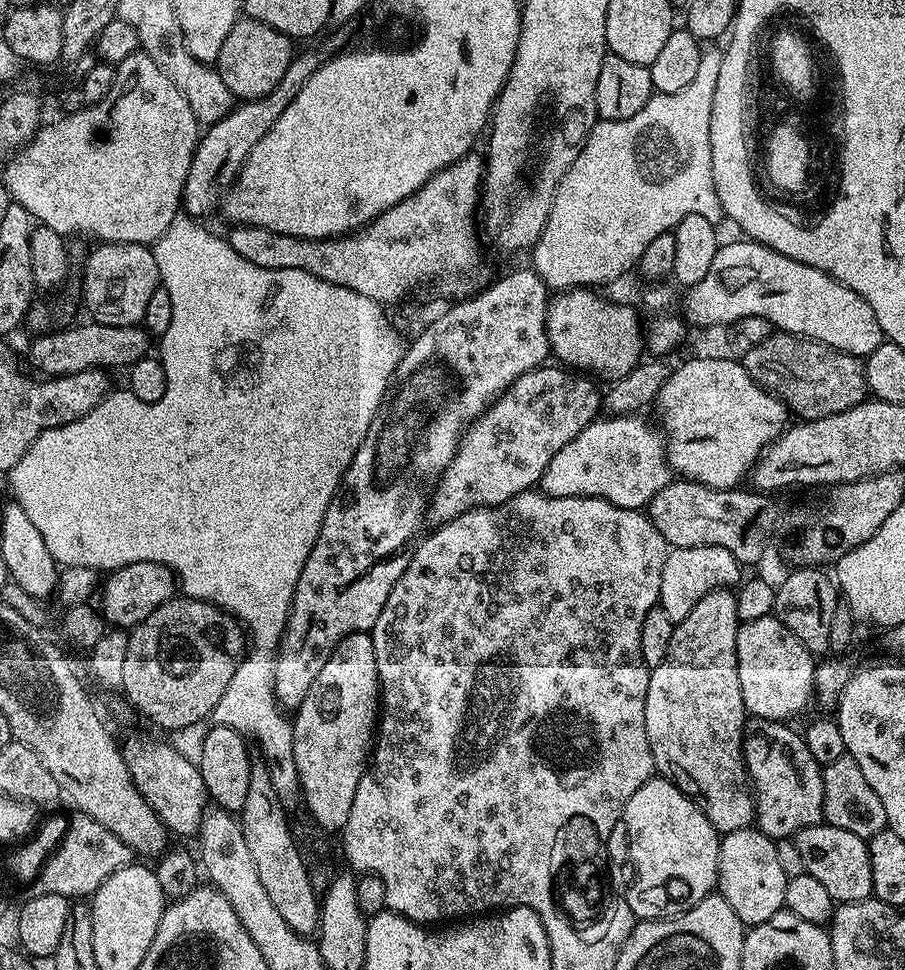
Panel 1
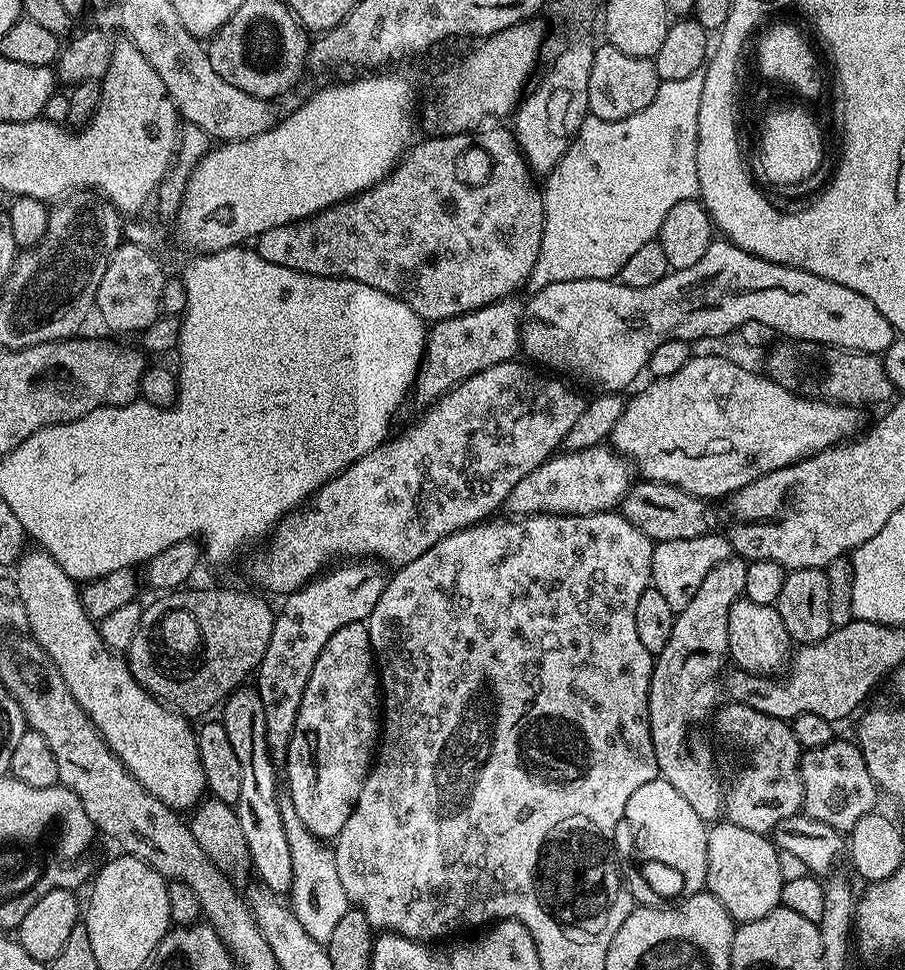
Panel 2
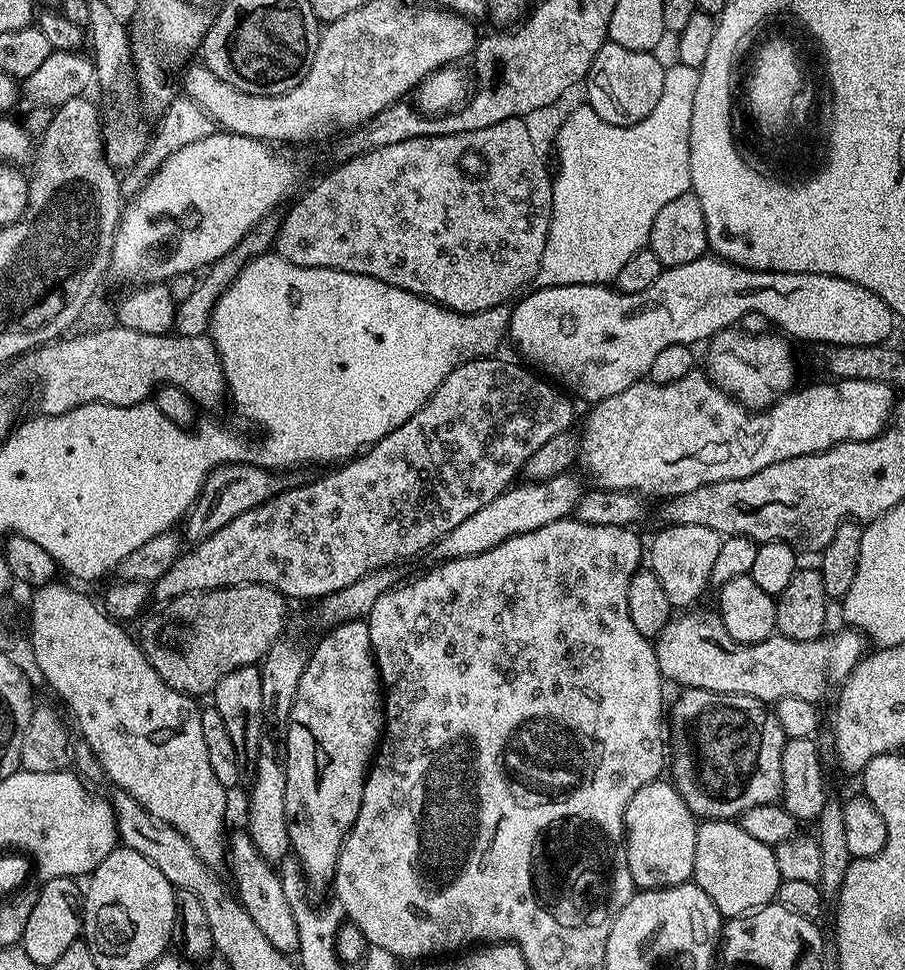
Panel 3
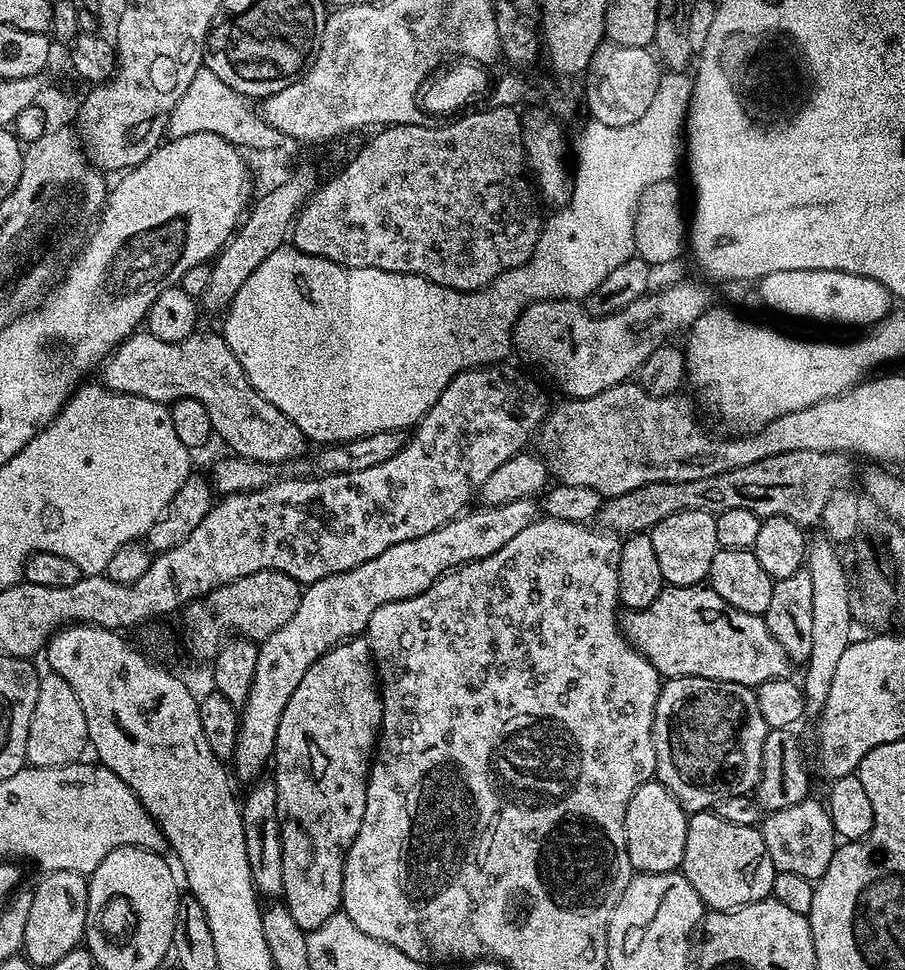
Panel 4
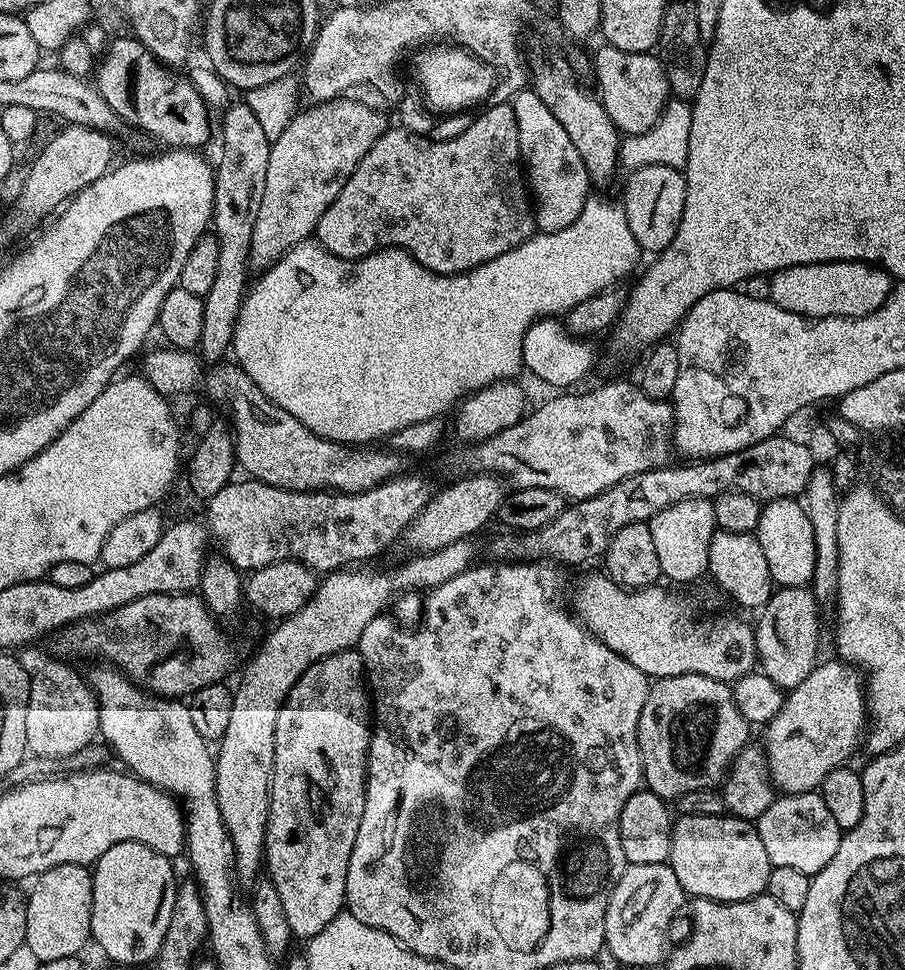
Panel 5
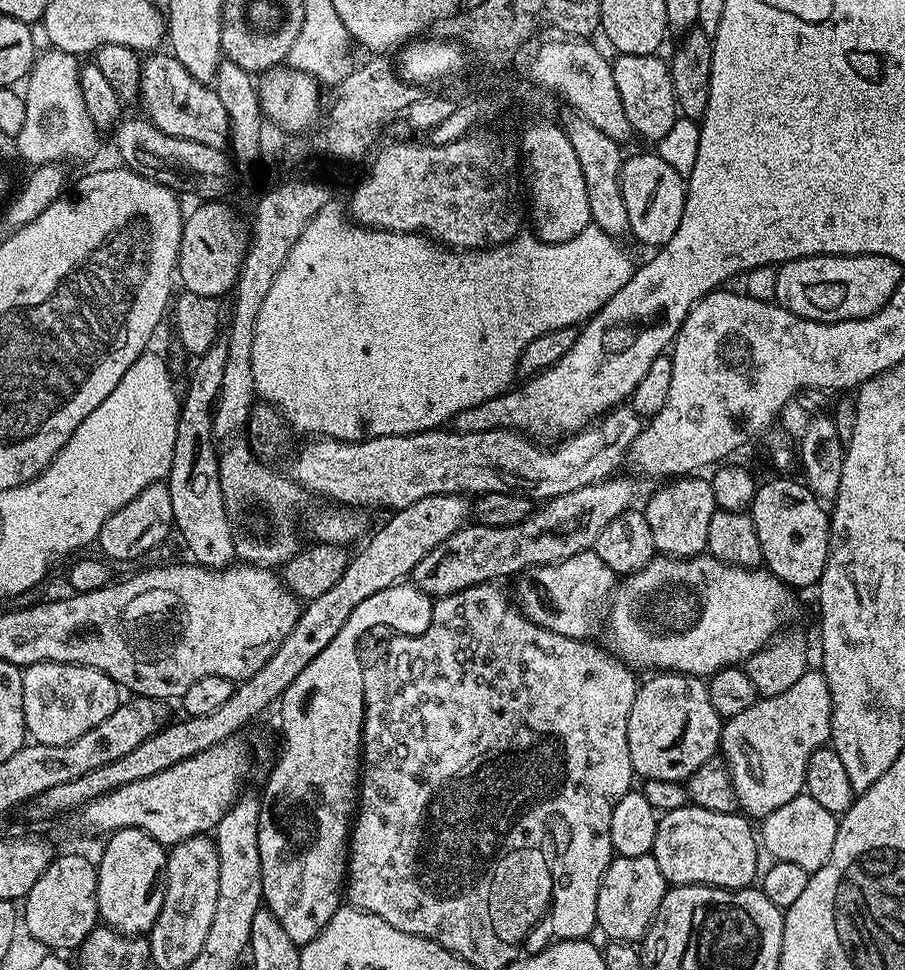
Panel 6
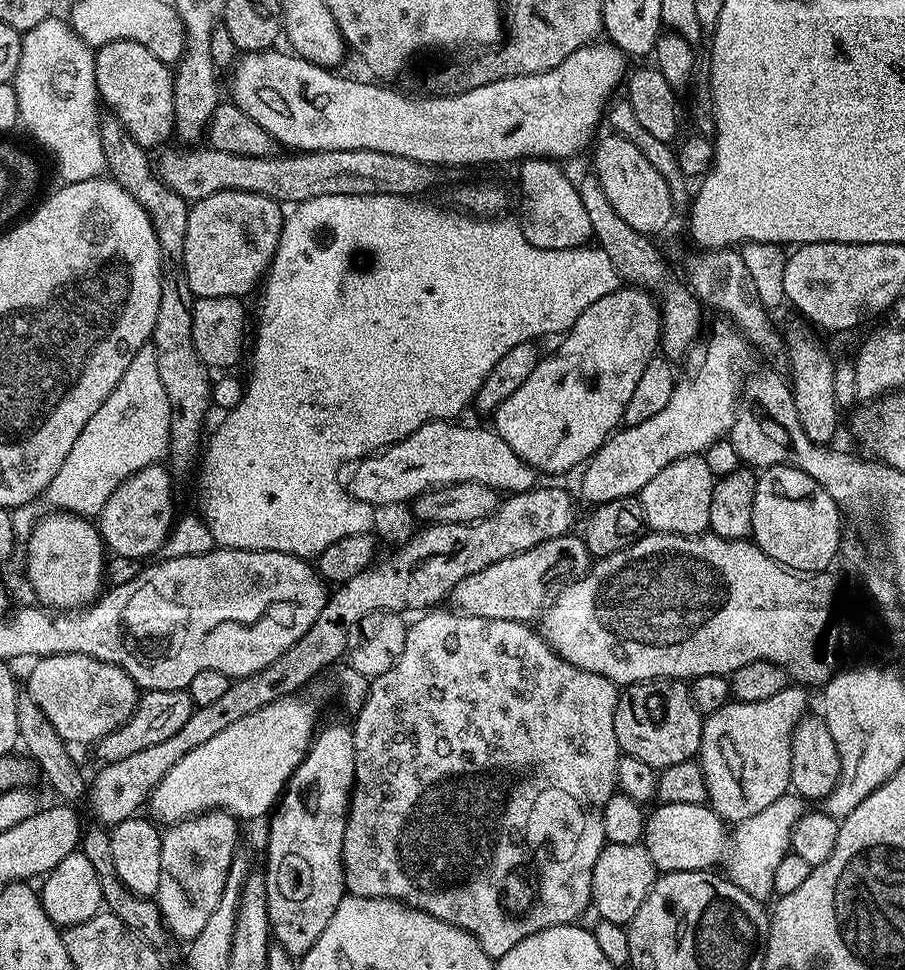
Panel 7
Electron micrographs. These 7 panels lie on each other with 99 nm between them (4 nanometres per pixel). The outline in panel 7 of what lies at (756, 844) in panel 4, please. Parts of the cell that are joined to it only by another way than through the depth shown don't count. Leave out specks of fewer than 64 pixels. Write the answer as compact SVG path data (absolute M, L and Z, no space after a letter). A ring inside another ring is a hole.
M657 803L653 812L647 813L644 822L644 849L650 854L654 866L661 873L681 872L682 870L712 870L716 863L723 861L726 849L730 843L730 832L725 821L720 819L717 812L713 812L707 803L703 804L662 804Z

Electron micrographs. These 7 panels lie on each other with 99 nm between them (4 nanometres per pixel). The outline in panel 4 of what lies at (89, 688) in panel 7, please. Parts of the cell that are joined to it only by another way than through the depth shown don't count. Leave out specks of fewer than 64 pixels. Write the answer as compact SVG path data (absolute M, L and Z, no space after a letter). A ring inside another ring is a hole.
M55 674L41 675L38 702L34 702L34 714L30 718L30 734L26 738L27 763L34 768L57 768L63 764L75 764L83 757L80 755L83 754L84 748L86 752L88 747L86 714L82 714L82 705L78 703L70 682L66 682L66 678Z

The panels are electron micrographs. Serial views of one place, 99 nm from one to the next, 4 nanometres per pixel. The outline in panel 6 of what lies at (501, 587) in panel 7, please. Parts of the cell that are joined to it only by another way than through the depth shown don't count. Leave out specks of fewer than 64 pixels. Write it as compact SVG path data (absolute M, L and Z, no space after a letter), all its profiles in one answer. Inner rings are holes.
M589 550L586 552L579 552L574 554L570 558L558 561L557 564L537 564L534 568L529 568L519 573L518 579L520 581L516 584L516 596L514 592L514 600L518 605L521 612L524 613L524 617L530 622L534 622L538 626L542 626L546 630L554 630L554 634L562 634L563 636L569 636L575 640L588 640L591 637L591 632L595 630L596 627L601 627L602 621L606 616L606 609L610 604L610 597L616 591L616 585L618 583L618 573L614 570L610 570L610 566L606 566L606 562L602 562L602 558L598 558L598 554L594 550Z

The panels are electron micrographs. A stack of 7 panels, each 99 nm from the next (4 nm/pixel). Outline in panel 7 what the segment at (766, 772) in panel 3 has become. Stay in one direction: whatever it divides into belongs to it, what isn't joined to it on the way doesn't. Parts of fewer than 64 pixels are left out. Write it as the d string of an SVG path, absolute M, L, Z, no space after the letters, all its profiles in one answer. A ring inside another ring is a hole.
M667 678L662 680L641 680L639 684L629 684L617 695L616 709L614 710L614 738L618 738L618 746L621 753L626 756L633 756L642 762L646 762L652 768L663 770L670 766L678 766L682 762L693 759L700 750L700 735L702 734L702 726L704 725L700 711L694 706L692 701L692 693L689 685L683 680L671 681Z

